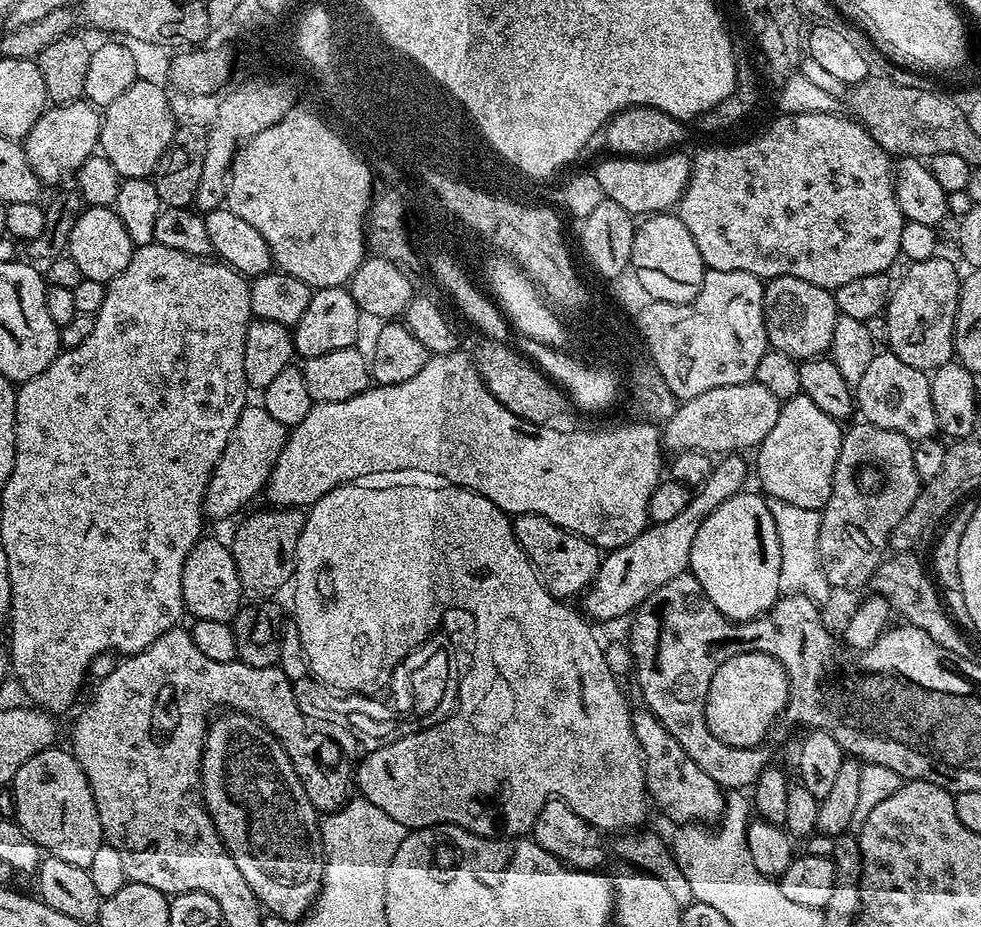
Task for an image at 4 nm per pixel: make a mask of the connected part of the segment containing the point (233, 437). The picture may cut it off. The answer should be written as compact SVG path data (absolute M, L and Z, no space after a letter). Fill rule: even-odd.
M263 406L244 407L238 422L234 422L226 450L212 471L212 481L204 495L204 515L209 521L224 520L234 515L259 492L261 495L265 491L270 474L278 462L278 454L282 454L288 441L289 431L285 424L278 422Z

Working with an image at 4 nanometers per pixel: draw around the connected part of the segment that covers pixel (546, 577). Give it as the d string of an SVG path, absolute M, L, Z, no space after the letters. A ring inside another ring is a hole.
M519 513L512 520L512 529L518 538L518 546L522 546L536 568L540 581L548 587L552 596L572 598L568 596L579 597L587 592L600 570L601 549L590 543L586 537L574 534L538 514Z

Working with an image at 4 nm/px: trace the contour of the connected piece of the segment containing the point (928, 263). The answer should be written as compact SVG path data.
M935 254L928 260L909 263L908 273L904 276L904 281L897 283L892 290L892 297L888 300L886 309L886 319L888 321L888 339L887 347L890 349L893 356L897 356L902 362L906 362L906 366L914 366L925 370L934 370L938 366L949 363L954 356L954 341L956 339L956 311L958 310L958 302L960 301L960 285L962 283L961 273L956 273L956 268L948 260L943 260L940 254Z

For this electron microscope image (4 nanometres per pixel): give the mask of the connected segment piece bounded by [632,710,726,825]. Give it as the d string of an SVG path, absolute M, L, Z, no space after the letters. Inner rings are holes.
M647 710L632 712L632 729L640 743L640 751L646 761L646 787L653 805L656 804L677 825L689 822L716 822L724 815L725 793L710 778L702 774L686 750L678 746L676 739L658 722L654 713Z

